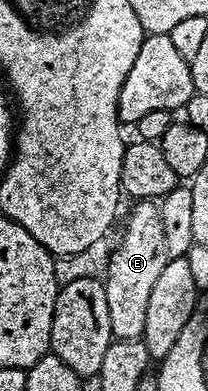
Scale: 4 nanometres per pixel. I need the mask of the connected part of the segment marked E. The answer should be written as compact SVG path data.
M141 200L129 214L125 227L121 230L121 239L109 258L109 267L103 273L105 291L107 292L107 313L111 320L111 332L114 339L135 340L143 332L143 323L147 320L147 303L155 285L155 279L162 274L163 268L169 262L167 243L163 241L163 222L159 220L160 205L153 200Z

